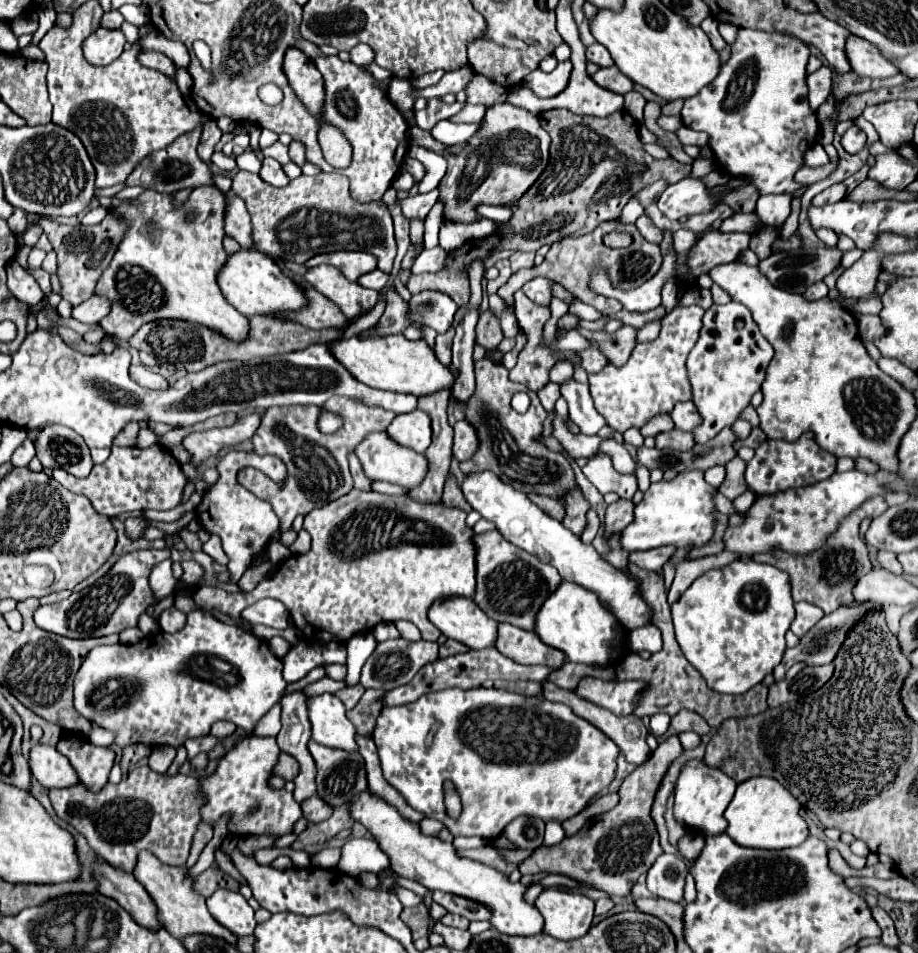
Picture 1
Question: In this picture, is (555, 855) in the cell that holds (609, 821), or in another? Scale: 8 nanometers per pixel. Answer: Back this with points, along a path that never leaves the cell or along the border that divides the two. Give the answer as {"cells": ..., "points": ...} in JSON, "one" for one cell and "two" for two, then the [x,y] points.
{"cells":"one","points":[[585,841]]}

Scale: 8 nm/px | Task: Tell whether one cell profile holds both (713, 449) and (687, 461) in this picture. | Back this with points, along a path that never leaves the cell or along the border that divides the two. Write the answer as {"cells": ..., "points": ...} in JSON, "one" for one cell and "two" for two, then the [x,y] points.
{"cells":"one","points":[[702,463]]}

